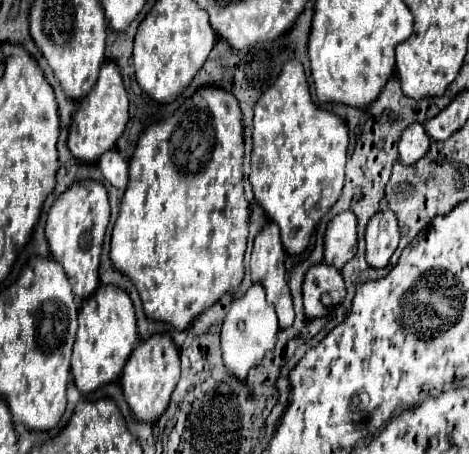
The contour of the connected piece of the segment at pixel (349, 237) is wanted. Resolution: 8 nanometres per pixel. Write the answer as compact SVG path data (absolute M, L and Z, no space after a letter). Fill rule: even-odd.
M340 211L334 215L326 227L326 237L324 237L324 263L336 265L342 269L348 259L352 259L358 251L358 219L354 211Z

